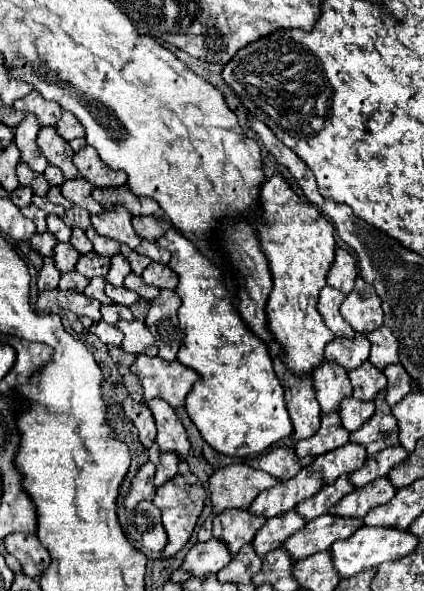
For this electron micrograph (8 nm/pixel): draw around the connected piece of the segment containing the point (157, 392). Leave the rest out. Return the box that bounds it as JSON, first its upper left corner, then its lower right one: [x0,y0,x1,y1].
[130,354,200,408]

